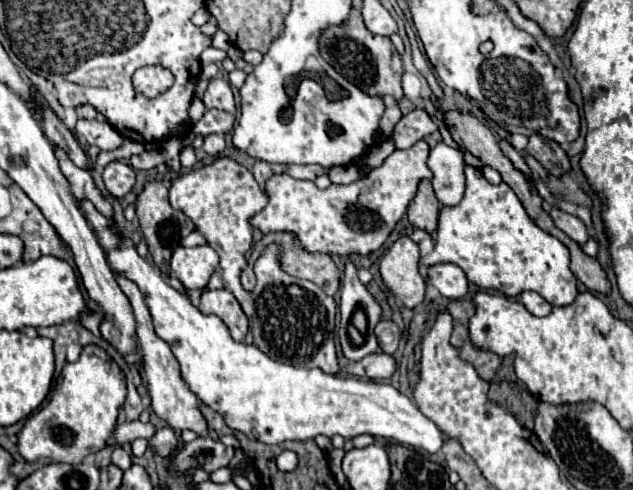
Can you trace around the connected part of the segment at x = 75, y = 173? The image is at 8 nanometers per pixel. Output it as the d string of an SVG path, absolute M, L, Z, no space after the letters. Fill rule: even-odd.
M57 149L55 151L57 159L59 159L59 165L61 165L61 173L65 175L65 179L69 181L69 187L71 187L71 193L75 199L91 199L95 203L95 207L99 211L103 211L103 215L107 217L113 217L113 209L111 205L107 203L107 199L101 195L101 191L97 189L93 177L89 171L83 171L79 169L77 165L73 165L73 161L65 155L65 151Z

